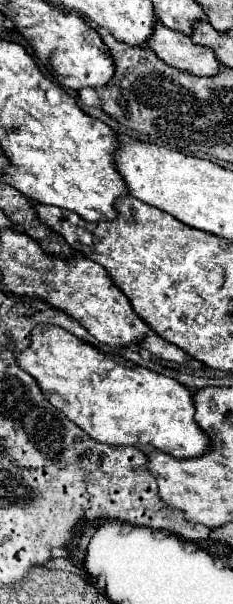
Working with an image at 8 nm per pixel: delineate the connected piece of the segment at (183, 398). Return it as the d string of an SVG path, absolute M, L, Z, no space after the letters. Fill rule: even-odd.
M35 326L31 346L17 364L41 386L43 396L91 438L109 446L157 448L173 458L199 458L211 448L209 436L193 420L193 394L173 378L107 356L59 326Z

